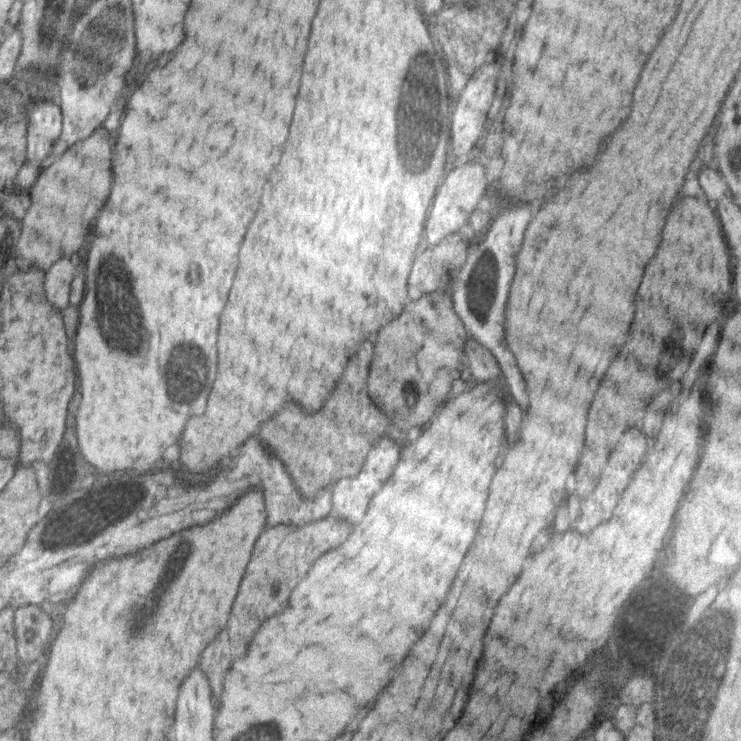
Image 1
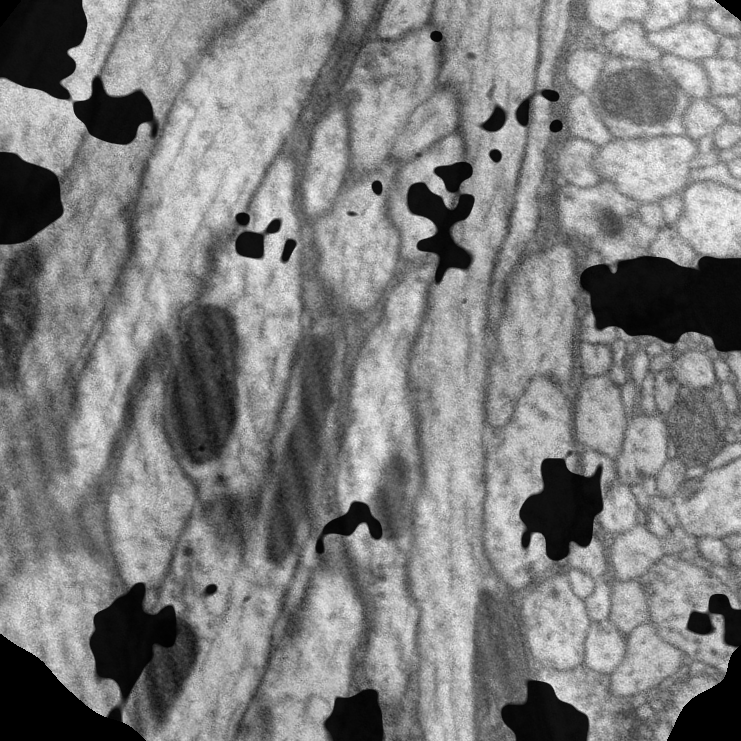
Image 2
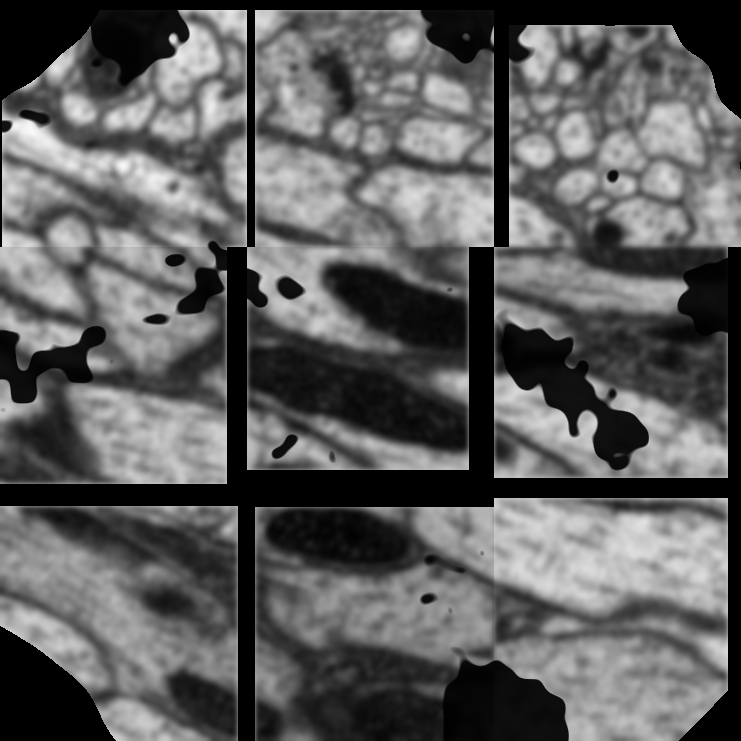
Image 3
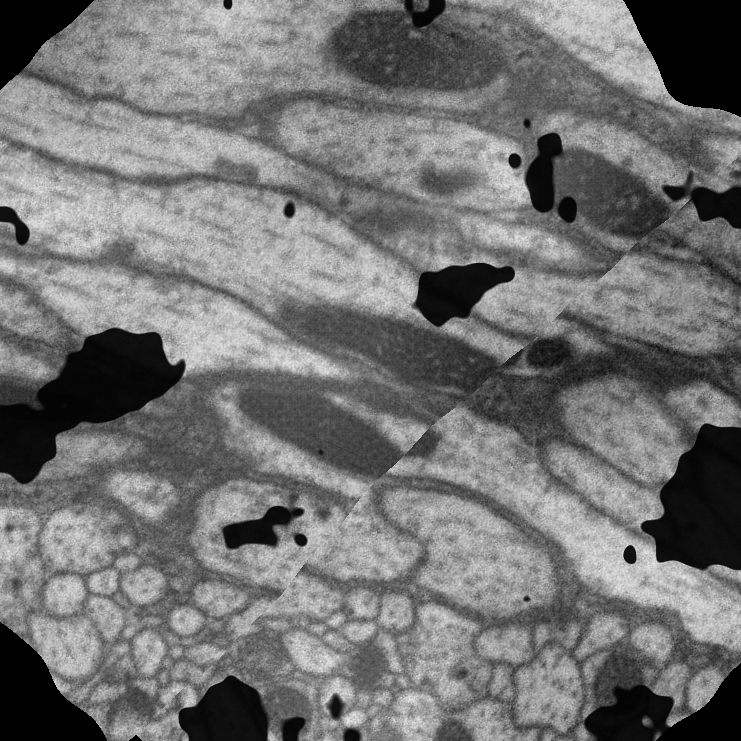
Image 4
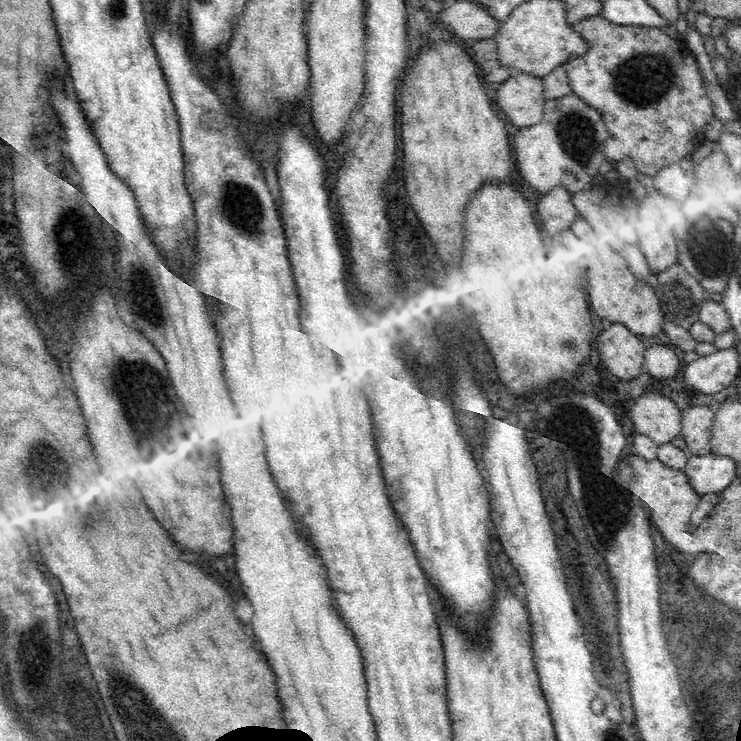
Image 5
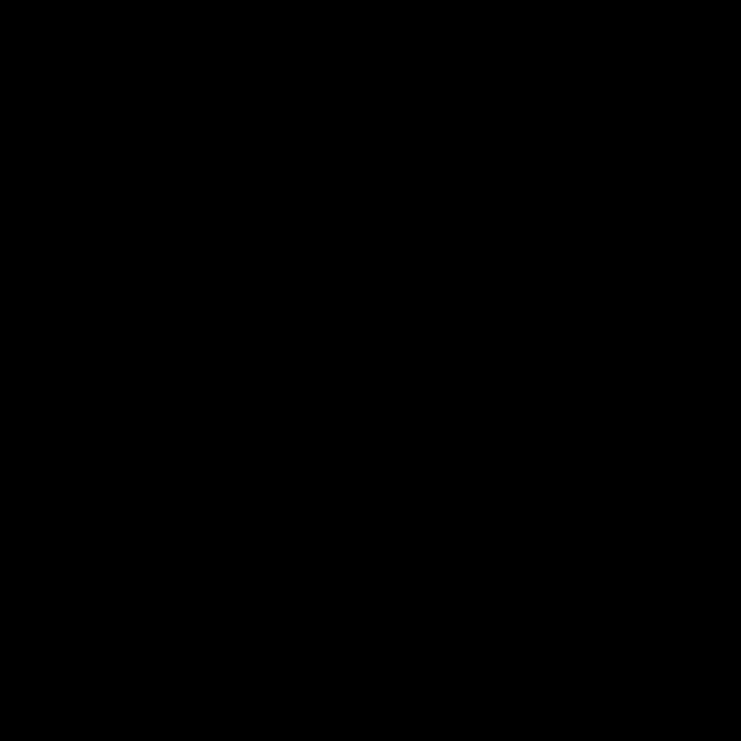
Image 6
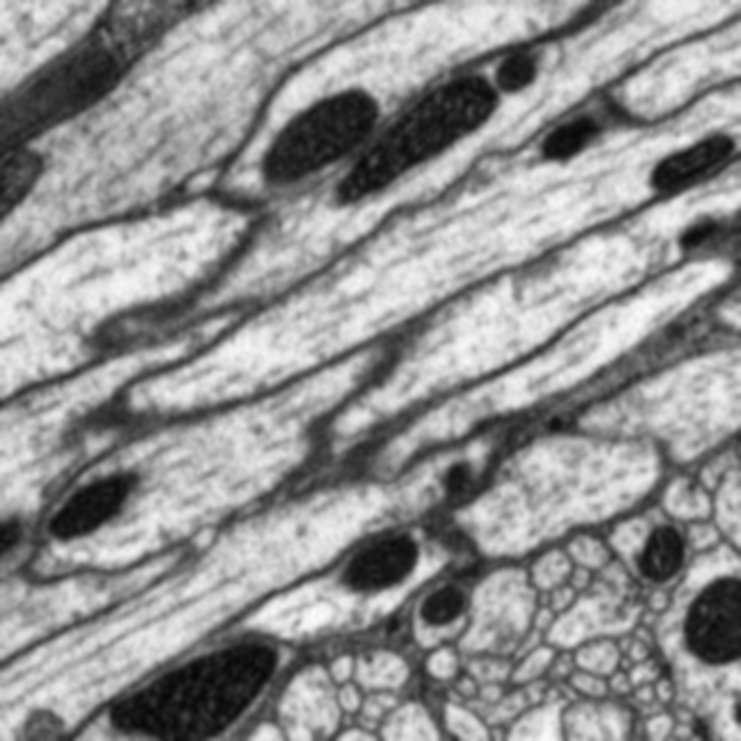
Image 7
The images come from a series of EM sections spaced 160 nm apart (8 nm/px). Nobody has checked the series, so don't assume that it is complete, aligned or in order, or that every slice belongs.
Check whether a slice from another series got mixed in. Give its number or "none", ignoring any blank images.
1

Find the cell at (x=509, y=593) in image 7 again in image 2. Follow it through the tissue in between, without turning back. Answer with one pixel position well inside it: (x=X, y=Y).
(x=601, y=424)

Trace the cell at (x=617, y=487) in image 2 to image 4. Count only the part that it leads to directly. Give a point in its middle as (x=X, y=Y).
(x=183, y=620)

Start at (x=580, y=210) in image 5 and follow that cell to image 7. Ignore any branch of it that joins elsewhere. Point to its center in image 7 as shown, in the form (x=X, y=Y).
(x=610, y=607)

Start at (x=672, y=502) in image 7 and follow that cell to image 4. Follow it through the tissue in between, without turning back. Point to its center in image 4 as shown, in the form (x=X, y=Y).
(x=512, y=644)

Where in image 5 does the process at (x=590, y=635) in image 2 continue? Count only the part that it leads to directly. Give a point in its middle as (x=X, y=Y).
(x=710, y=473)

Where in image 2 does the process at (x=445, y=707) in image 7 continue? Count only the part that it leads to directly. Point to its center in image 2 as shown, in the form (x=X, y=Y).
(x=634, y=554)

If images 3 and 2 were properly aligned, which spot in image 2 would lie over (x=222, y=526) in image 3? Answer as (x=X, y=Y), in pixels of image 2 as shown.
(x=205, y=266)

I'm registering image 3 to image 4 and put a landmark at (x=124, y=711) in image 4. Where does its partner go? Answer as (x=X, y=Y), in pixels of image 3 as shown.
(x=594, y=53)

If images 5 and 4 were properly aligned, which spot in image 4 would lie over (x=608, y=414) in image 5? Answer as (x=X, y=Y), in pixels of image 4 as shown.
(x=176, y=553)

